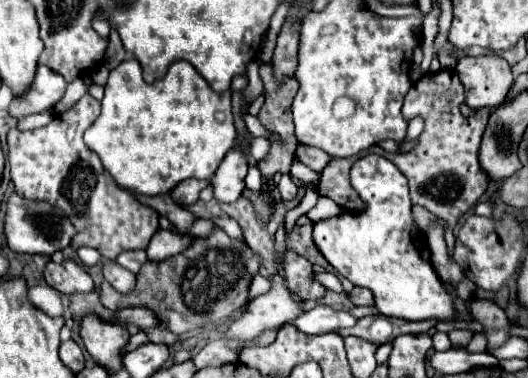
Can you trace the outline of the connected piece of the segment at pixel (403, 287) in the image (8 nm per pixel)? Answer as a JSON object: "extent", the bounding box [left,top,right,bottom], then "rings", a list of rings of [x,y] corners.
{"extent":[314,154,454,320],"rings":[[[368,154],[366,158],[358,160],[350,172],[352,186],[358,194],[362,194],[362,200],[366,208],[362,212],[350,214],[342,212],[338,218],[320,220],[314,224],[314,242],[318,250],[324,254],[324,258],[342,274],[348,278],[354,286],[368,288],[374,296],[374,304],[384,316],[404,318],[404,320],[454,320],[454,302],[450,302],[450,294],[446,294],[438,274],[432,268],[430,262],[430,250],[426,240],[422,240],[420,232],[416,236],[416,228],[412,224],[412,202],[408,196],[408,180],[404,180],[404,174],[386,158]]]}

